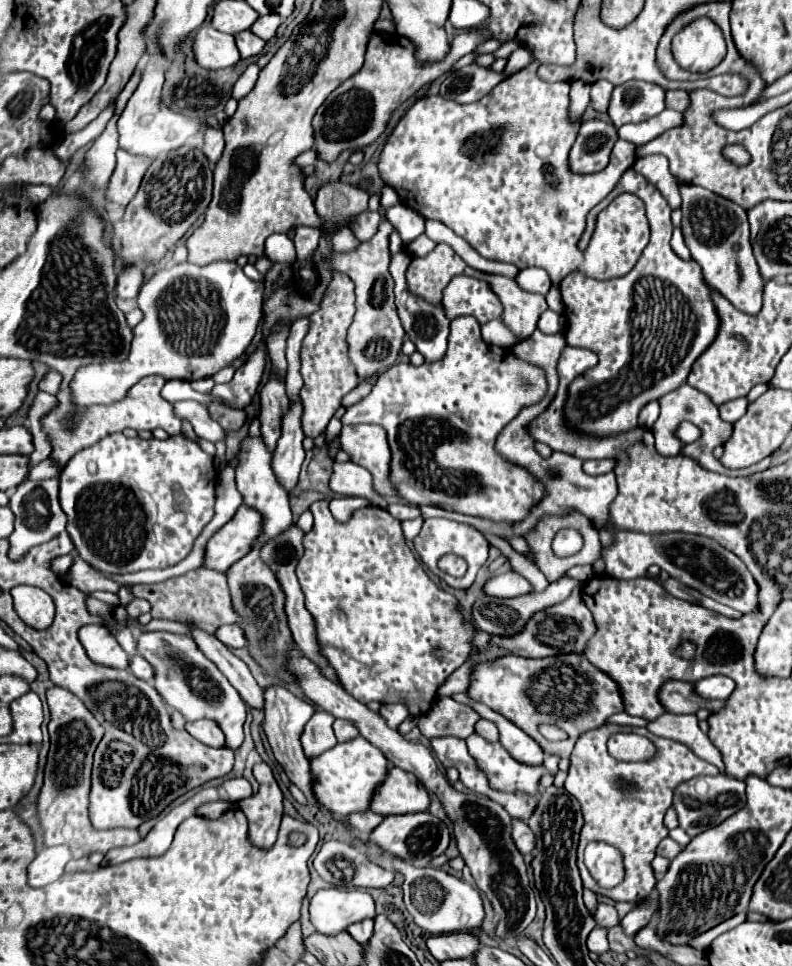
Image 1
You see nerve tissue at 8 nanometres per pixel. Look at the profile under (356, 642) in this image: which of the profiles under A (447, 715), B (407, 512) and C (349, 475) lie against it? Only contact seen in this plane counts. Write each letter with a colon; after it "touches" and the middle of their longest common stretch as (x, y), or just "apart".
A: touches (429, 708)
B: touches (392, 515)
C: touches (377, 506)

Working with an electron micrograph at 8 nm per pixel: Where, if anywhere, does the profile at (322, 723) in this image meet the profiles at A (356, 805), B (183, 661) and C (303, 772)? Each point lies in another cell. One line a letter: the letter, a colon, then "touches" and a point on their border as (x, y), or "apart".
A: touches (324, 751)
B: apart
C: touches (299, 736)

